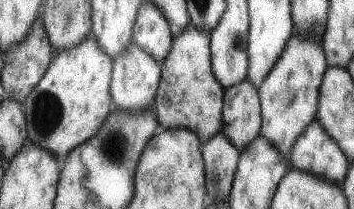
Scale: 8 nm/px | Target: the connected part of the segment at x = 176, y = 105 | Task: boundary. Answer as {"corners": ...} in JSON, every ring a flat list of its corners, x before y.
{"corners":[[189,23,181,35,172,37,171,47,160,66,161,77,153,101,159,129,189,129,197,135,200,144,220,131,222,122,223,90,211,71,209,36]]}

